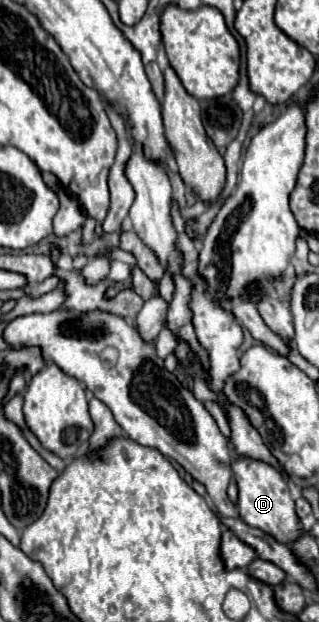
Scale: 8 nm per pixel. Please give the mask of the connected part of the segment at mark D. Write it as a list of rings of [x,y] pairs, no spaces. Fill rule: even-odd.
[[[240,456],[240,460],[232,462],[232,472],[234,472],[234,480],[238,484],[240,496],[238,496],[238,514],[240,518],[252,526],[262,530],[264,534],[276,538],[282,544],[290,544],[294,542],[294,538],[298,538],[298,534],[302,534],[302,522],[294,512],[294,500],[290,496],[290,488],[284,480],[284,476],[272,468],[266,462],[260,460],[250,460]]]

